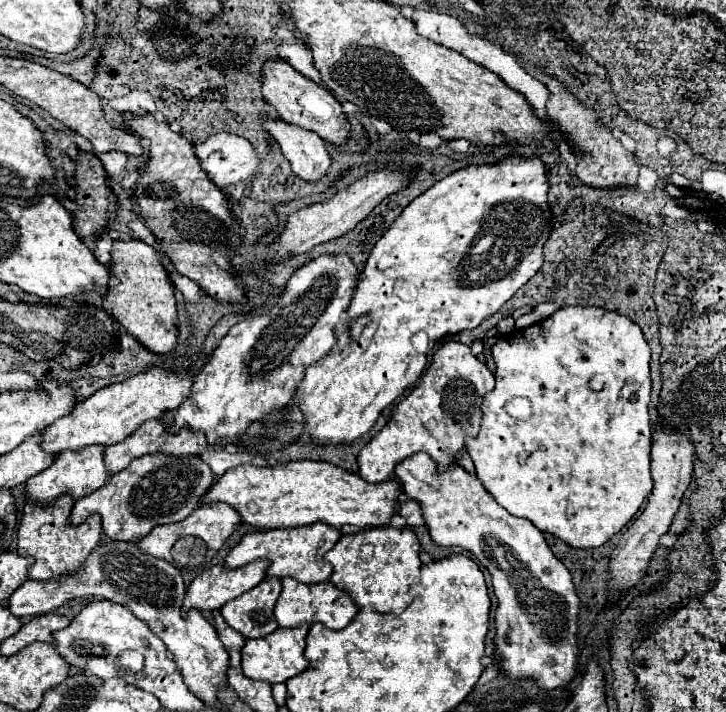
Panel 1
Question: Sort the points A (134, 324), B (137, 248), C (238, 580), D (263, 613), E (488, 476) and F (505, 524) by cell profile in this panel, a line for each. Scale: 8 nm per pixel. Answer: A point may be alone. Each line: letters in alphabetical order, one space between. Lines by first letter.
A B
C
D
E
F

